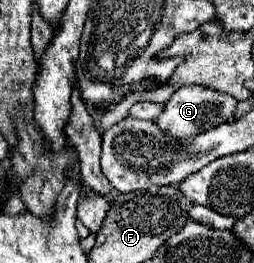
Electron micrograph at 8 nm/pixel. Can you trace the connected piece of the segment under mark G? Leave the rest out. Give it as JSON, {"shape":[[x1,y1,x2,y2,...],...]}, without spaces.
{"shape":[[184,86,172,94,172,98,168,100,168,104,166,104,164,112,160,114,160,118,156,120,156,124,160,126,160,130,172,134,174,138,184,140,198,132,204,132,208,128,214,128,214,126,220,126,220,124,232,120,234,112,236,112,236,104,238,104,238,100,230,94,212,90,212,88,204,88,204,86]]}

